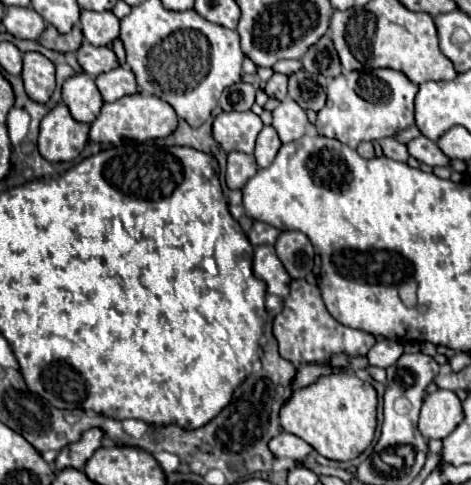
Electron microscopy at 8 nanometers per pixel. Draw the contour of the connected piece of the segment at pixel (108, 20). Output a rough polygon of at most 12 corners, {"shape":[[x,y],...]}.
{"shape":[[81,10],[81,30],[93,46],[119,36],[113,12]]}

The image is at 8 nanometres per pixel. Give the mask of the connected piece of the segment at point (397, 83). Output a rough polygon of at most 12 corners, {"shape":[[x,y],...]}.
{"shape":[[391,68],[329,82],[315,128],[349,148],[415,124],[413,84]]}

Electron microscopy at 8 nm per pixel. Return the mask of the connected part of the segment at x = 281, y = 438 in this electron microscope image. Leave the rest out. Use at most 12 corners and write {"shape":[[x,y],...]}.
{"shape":[[289,432],[269,442],[275,458],[303,460],[313,452],[305,440]]}

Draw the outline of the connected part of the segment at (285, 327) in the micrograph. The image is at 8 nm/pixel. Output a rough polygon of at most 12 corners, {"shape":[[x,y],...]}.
{"shape":[[291,280],[273,320],[293,364],[367,356],[371,334],[339,324],[321,290]]}

